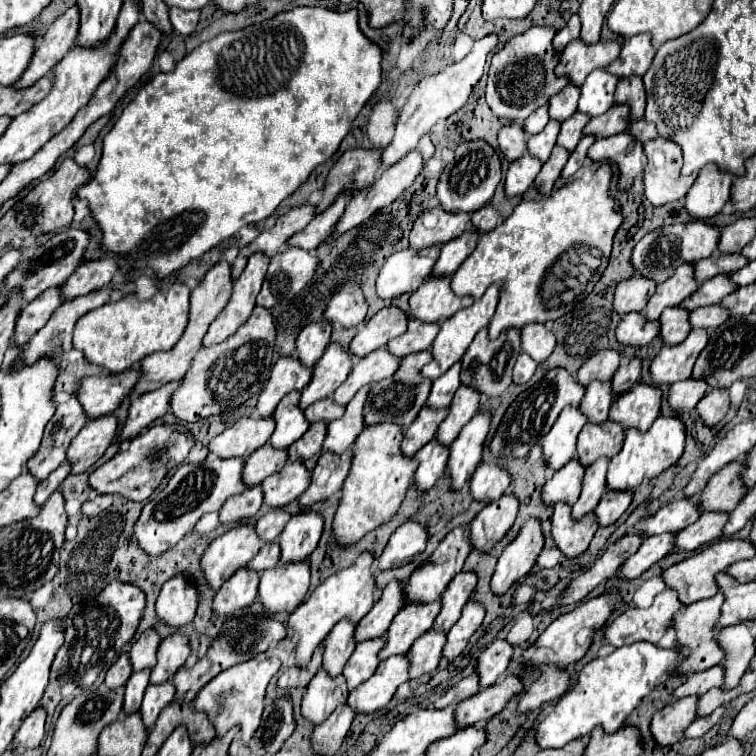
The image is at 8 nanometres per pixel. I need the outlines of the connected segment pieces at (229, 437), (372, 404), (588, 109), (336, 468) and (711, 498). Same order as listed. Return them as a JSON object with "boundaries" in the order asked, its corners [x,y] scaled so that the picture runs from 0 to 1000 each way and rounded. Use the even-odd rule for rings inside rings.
{"boundaries":[[[[317,552],[307,565],[278,583],[278,599],[304,607],[304,604],[328,604],[341,591],[347,591],[365,560],[360,552],[354,554],[336,554],[336,552]]],[[[556,464],[556,467],[545,467],[545,470],[537,470],[529,480],[529,488],[503,504],[503,507],[495,507],[492,509],[492,517],[484,528],[484,536],[481,536],[481,554],[484,554],[484,562],[495,562],[495,560],[503,560],[503,557],[519,557],[519,560],[526,560],[532,565],[540,565],[550,549],[556,546],[556,541],[561,538],[566,522],[569,522],[569,509],[571,504],[558,499],[558,485],[571,475],[571,467],[569,464]]],[[[786,91],[770,110],[770,126],[765,134],[765,147],[780,155],[802,149],[812,139],[812,118],[817,102],[810,102],[802,91]]],[[[466,597],[444,602],[444,599],[426,599],[421,607],[410,644],[397,655],[399,668],[415,668],[421,663],[429,663],[439,657],[444,649],[452,647],[452,639],[463,623],[466,615]]],[[[971,610],[937,636],[923,663],[926,679],[934,679],[934,676],[963,679],[966,673],[974,671],[974,665],[989,649],[979,636],[979,623],[981,623],[981,612]]]]}

